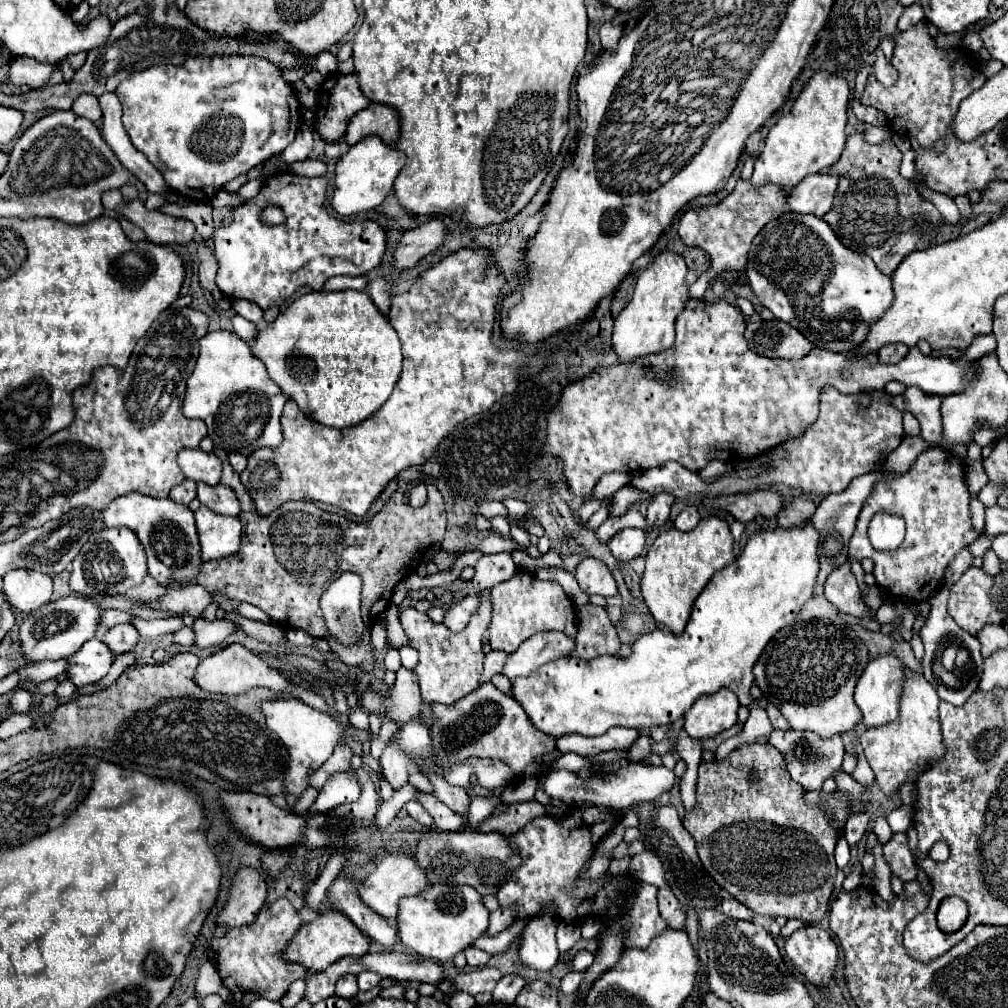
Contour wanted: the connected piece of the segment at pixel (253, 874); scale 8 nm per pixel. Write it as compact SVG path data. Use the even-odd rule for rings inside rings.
M241 868L233 878L231 894L217 922L227 924L229 928L251 926L265 902L267 902L265 878L255 868Z

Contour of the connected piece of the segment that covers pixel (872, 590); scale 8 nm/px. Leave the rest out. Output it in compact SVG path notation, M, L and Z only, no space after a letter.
M868 587L866 590L866 596L863 598L865 604L872 610L877 611L877 609L883 603L880 595L880 591L877 587Z

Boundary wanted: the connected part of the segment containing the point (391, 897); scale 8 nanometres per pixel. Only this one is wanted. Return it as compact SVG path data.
M385 856L377 862L375 870L359 884L359 896L361 900L379 916L383 918L395 918L397 916L397 902L403 896L417 896L427 886L425 872L417 868L415 858L411 856Z

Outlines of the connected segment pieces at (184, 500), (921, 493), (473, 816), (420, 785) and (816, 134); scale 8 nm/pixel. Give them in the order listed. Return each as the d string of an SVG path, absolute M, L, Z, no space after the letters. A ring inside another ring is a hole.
M183 480L181 484L177 484L171 490L169 498L175 502L181 502L181 504L189 504L195 498L195 494L197 494L197 484L193 484L191 480Z
M933 446L929 452L923 452L917 458L917 464L913 464L911 472L897 480L877 484L873 496L869 496L859 514L855 534L849 542L849 558L857 562L871 558L875 562L873 576L877 586L889 588L889 594L895 598L925 602L941 586L943 572L955 554L975 538L979 538L979 534L973 530L969 518L969 490L963 462L951 452ZM879 510L903 516L907 522L905 540L895 550L875 550L869 542L867 528L873 514Z
M471 796L469 802L469 826L475 828L477 822L485 820L501 804L499 796Z
M420 772L410 775L408 782L420 791L427 793L433 792L431 783L427 779L427 777Z
M815 72L801 90L793 108L779 118L765 138L765 148L755 162L751 182L755 186L779 184L787 192L807 174L829 170L845 148L849 84L843 76L831 72Z

